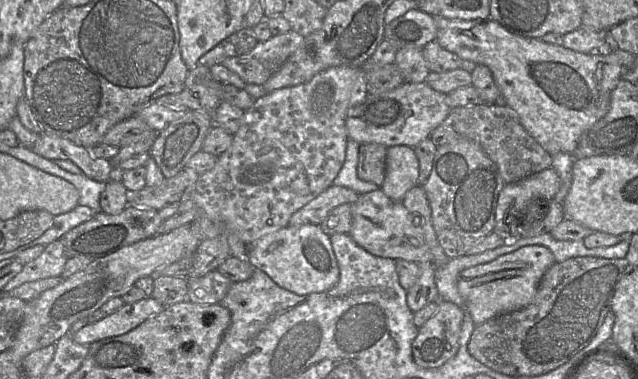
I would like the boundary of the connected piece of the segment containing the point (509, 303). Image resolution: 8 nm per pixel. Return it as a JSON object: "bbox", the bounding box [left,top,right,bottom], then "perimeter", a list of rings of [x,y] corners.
{"bbox":[457,245,554,326],"perimeter":[[[532,245],[463,270],[458,277],[457,290],[465,301],[465,309],[473,323],[478,326],[499,314],[528,306],[533,301],[543,275],[554,263],[554,255],[547,247]]]}

